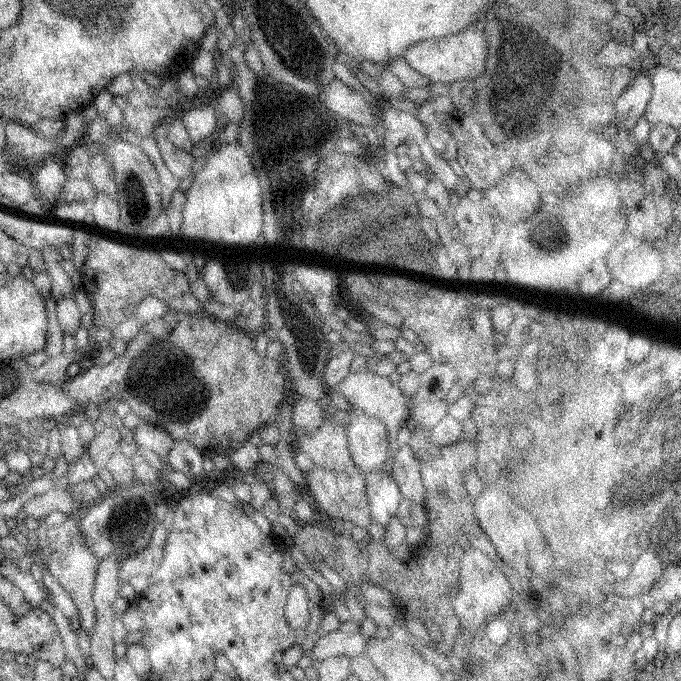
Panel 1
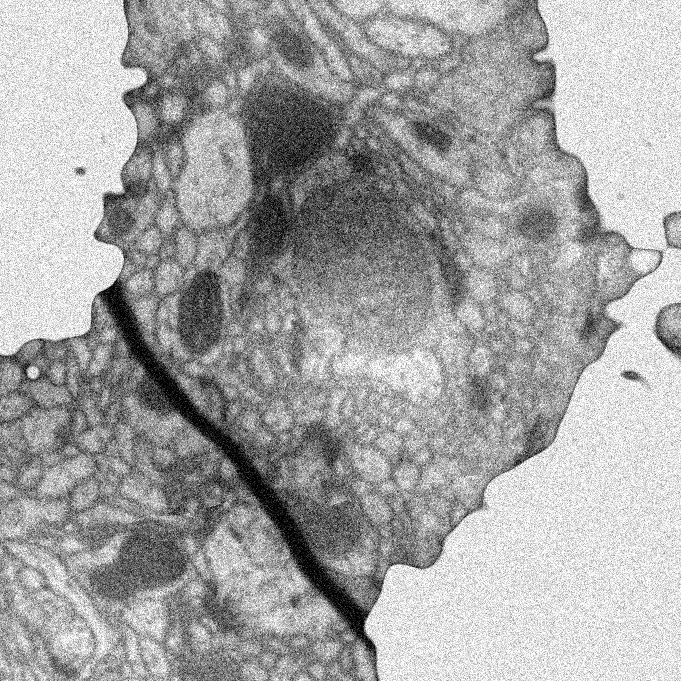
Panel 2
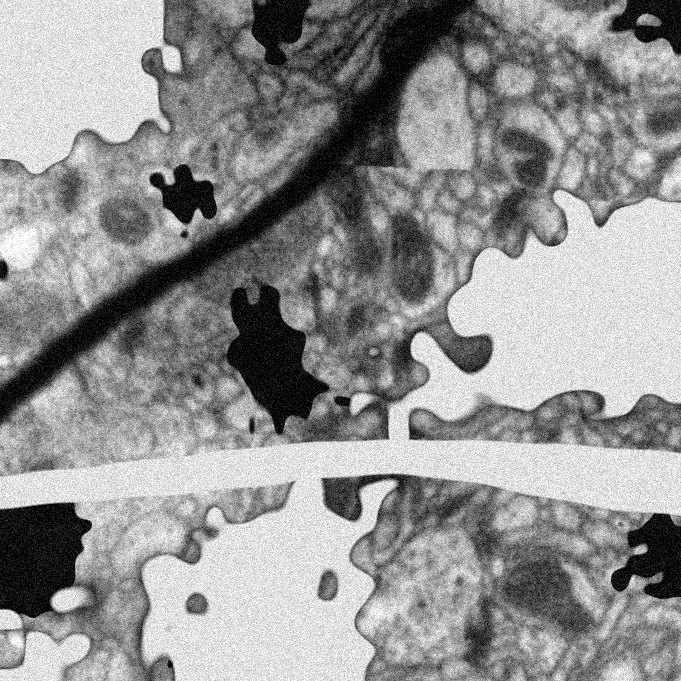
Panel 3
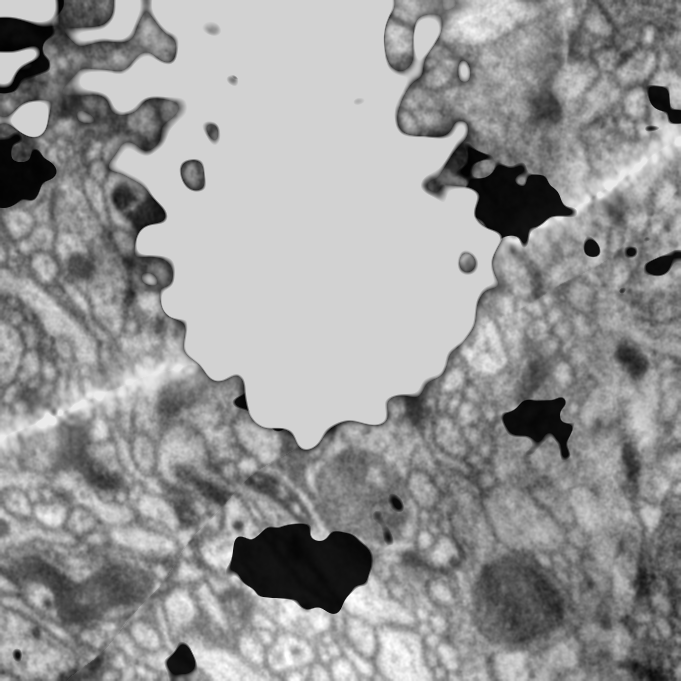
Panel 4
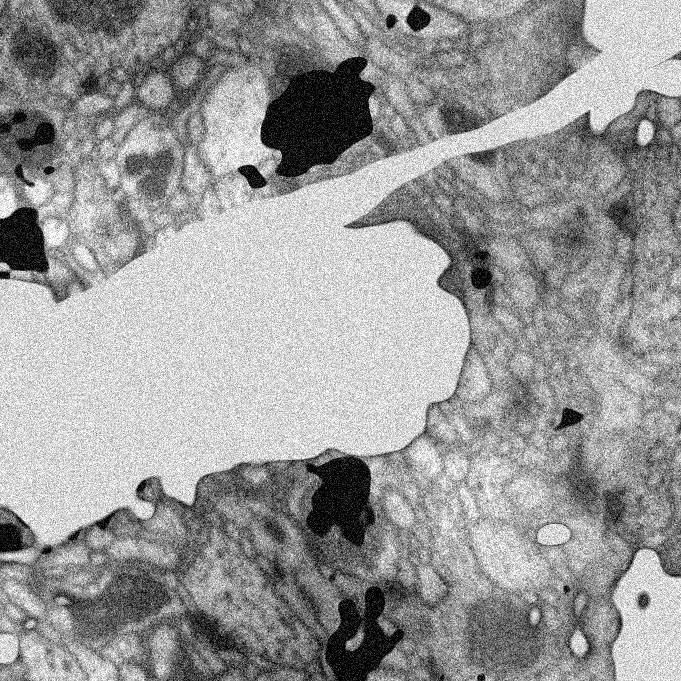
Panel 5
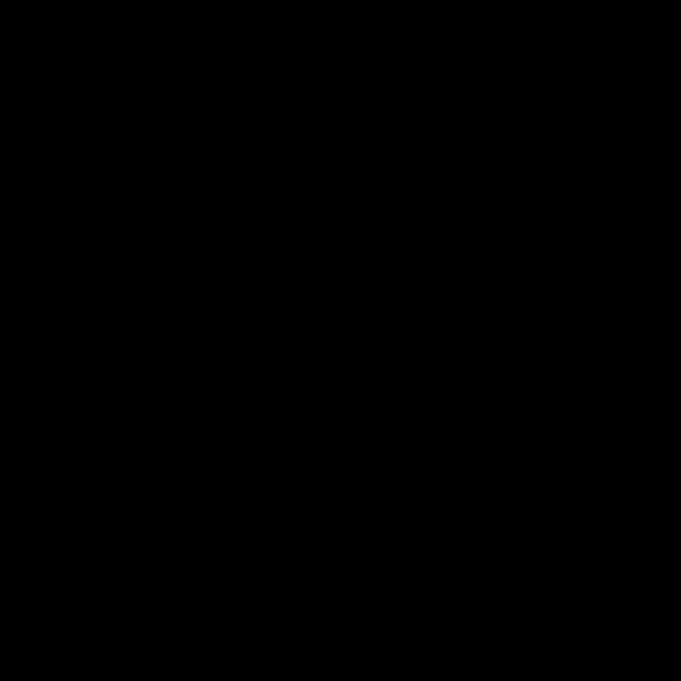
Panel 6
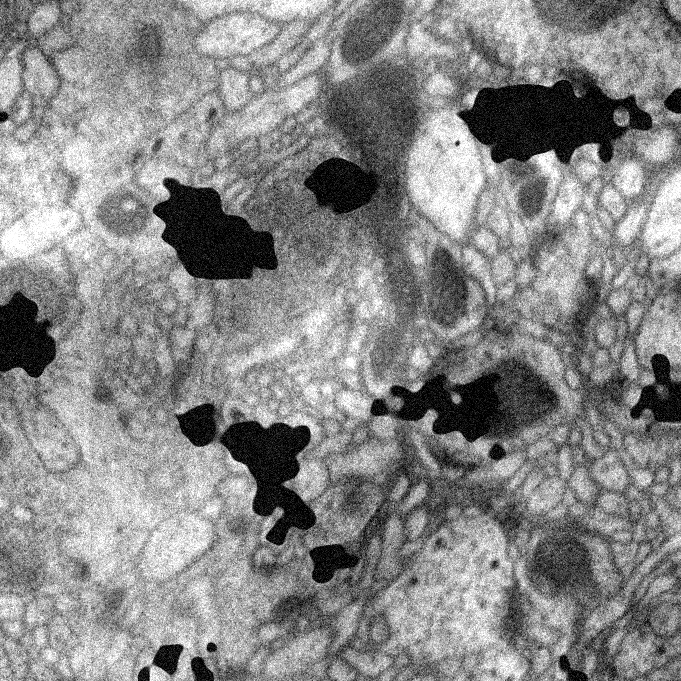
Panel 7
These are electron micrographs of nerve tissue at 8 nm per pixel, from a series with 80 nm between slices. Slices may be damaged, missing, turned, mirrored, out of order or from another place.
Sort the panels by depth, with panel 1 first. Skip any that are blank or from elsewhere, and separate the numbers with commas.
1, 7, 3, 2, 5, 4

